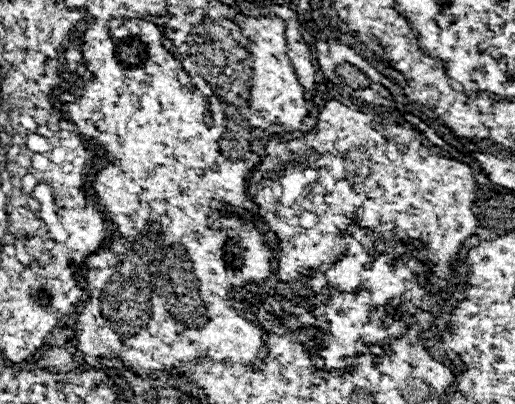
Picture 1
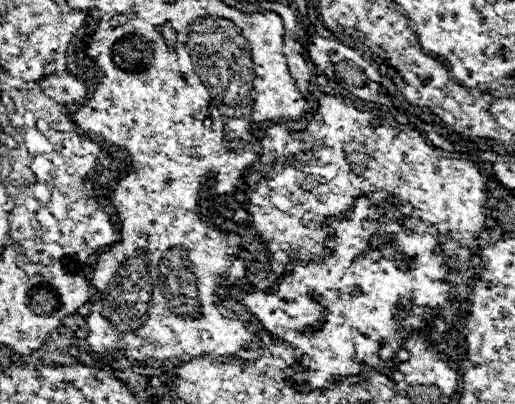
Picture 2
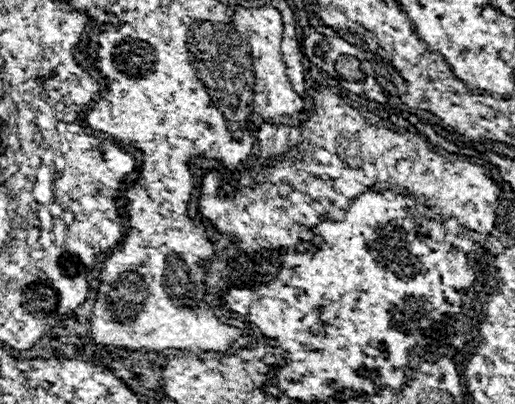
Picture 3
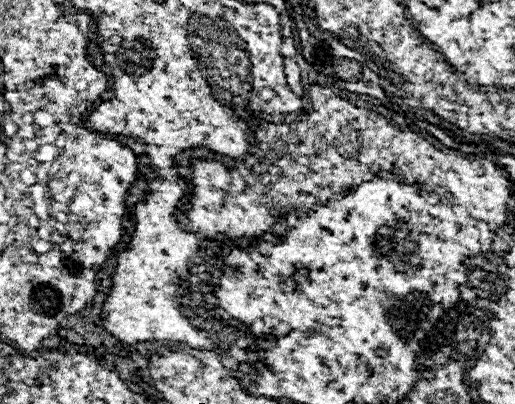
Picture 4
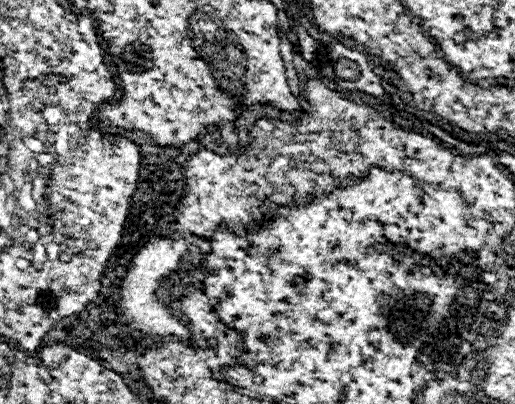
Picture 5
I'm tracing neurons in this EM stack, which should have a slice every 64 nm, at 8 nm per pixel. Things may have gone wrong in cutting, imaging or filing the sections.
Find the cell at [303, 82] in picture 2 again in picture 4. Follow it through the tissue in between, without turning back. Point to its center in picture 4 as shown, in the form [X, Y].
[294, 75]

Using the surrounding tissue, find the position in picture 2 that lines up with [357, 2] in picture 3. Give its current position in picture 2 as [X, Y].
[357, 7]

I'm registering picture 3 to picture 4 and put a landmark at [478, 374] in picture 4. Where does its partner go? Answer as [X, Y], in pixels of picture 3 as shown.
[479, 377]

